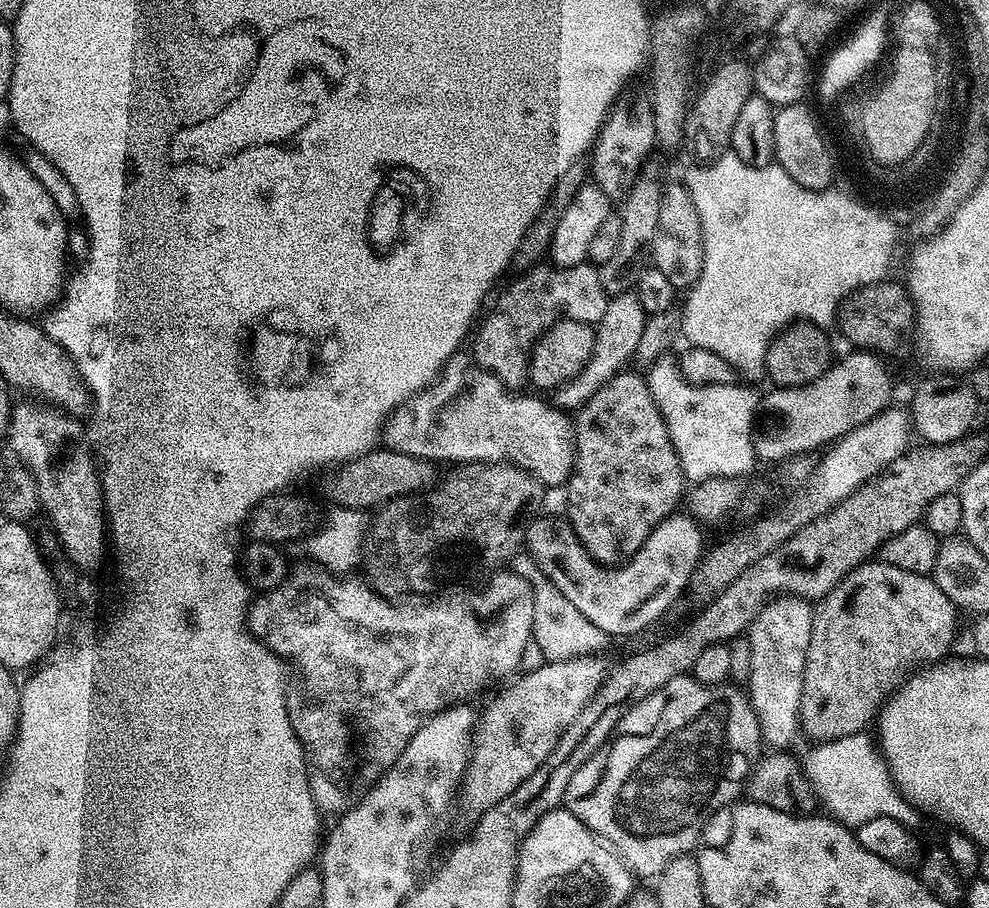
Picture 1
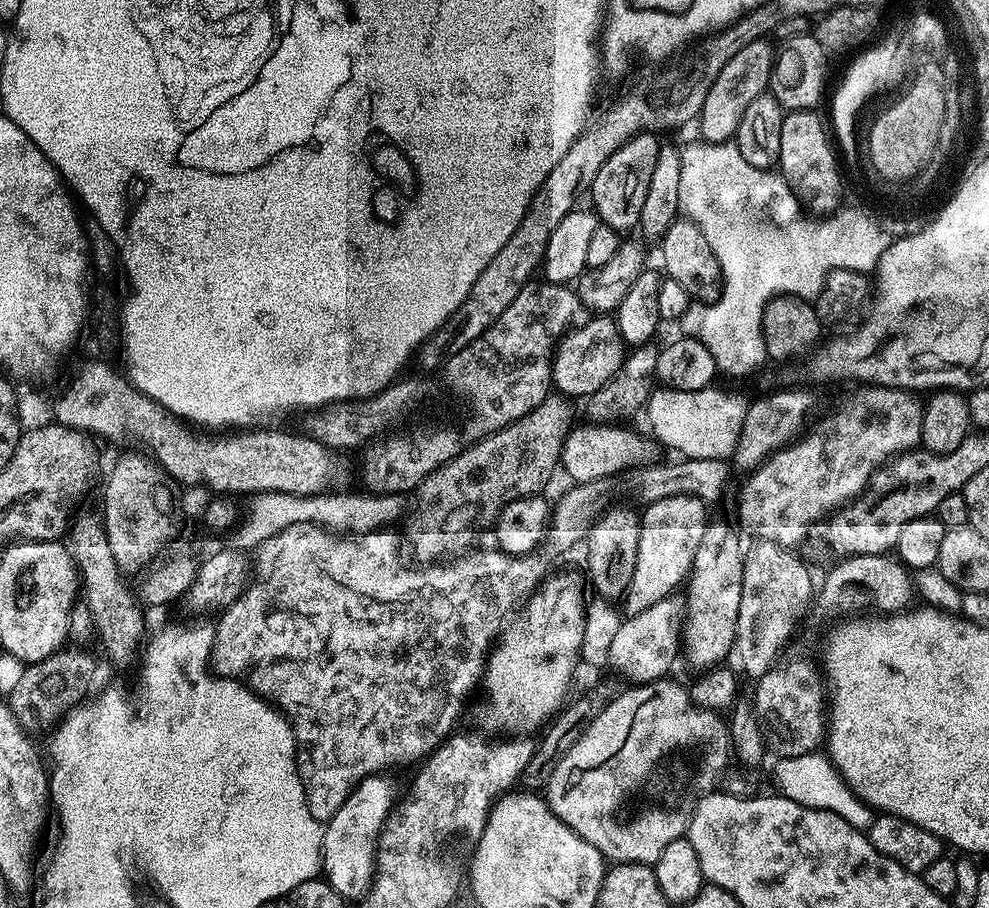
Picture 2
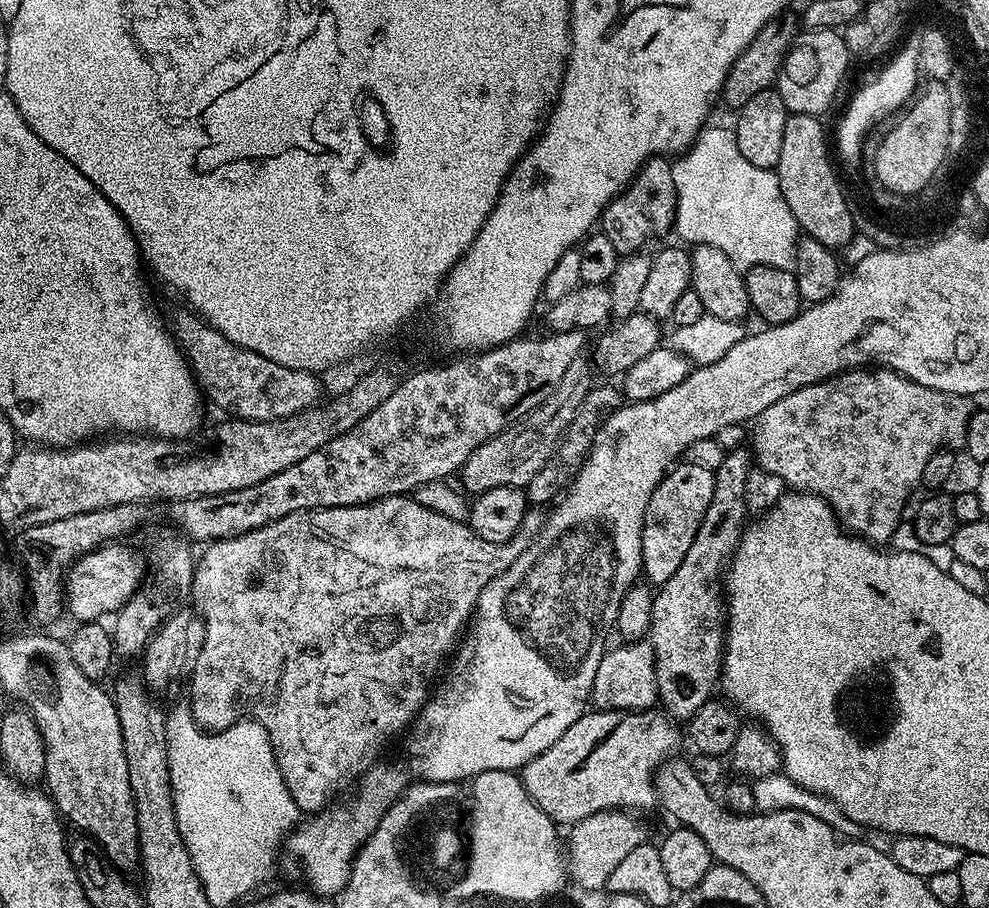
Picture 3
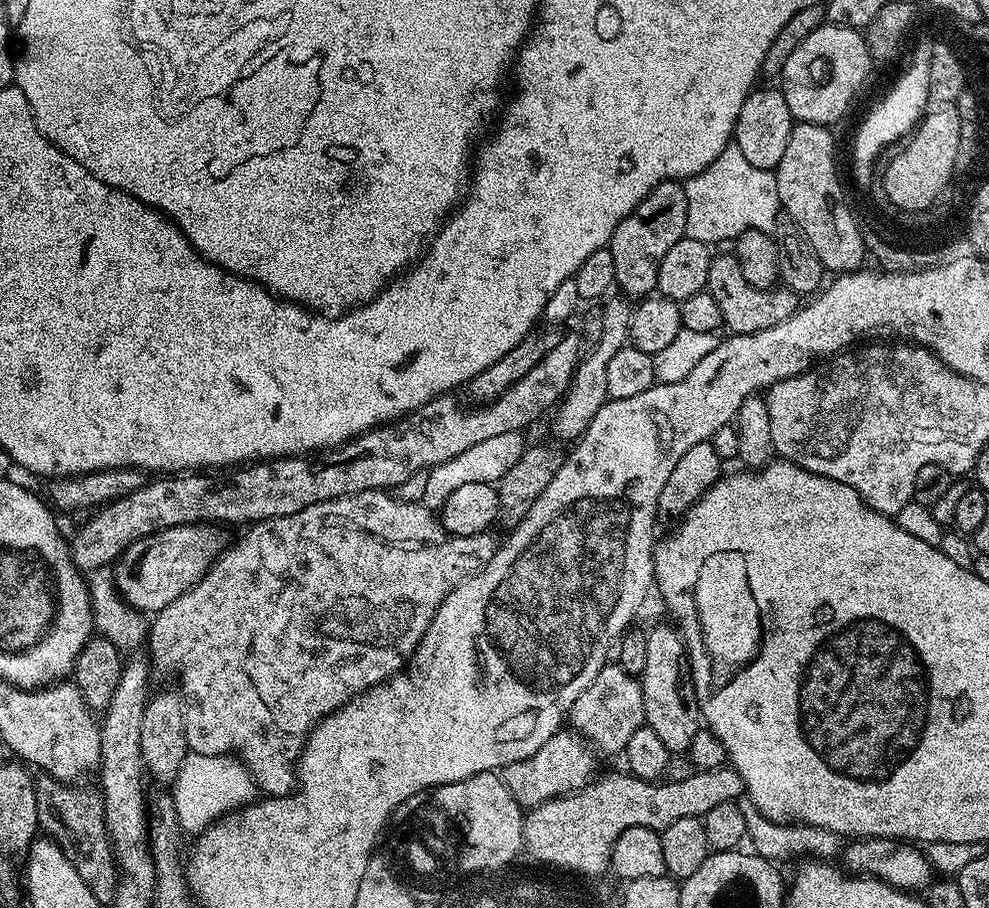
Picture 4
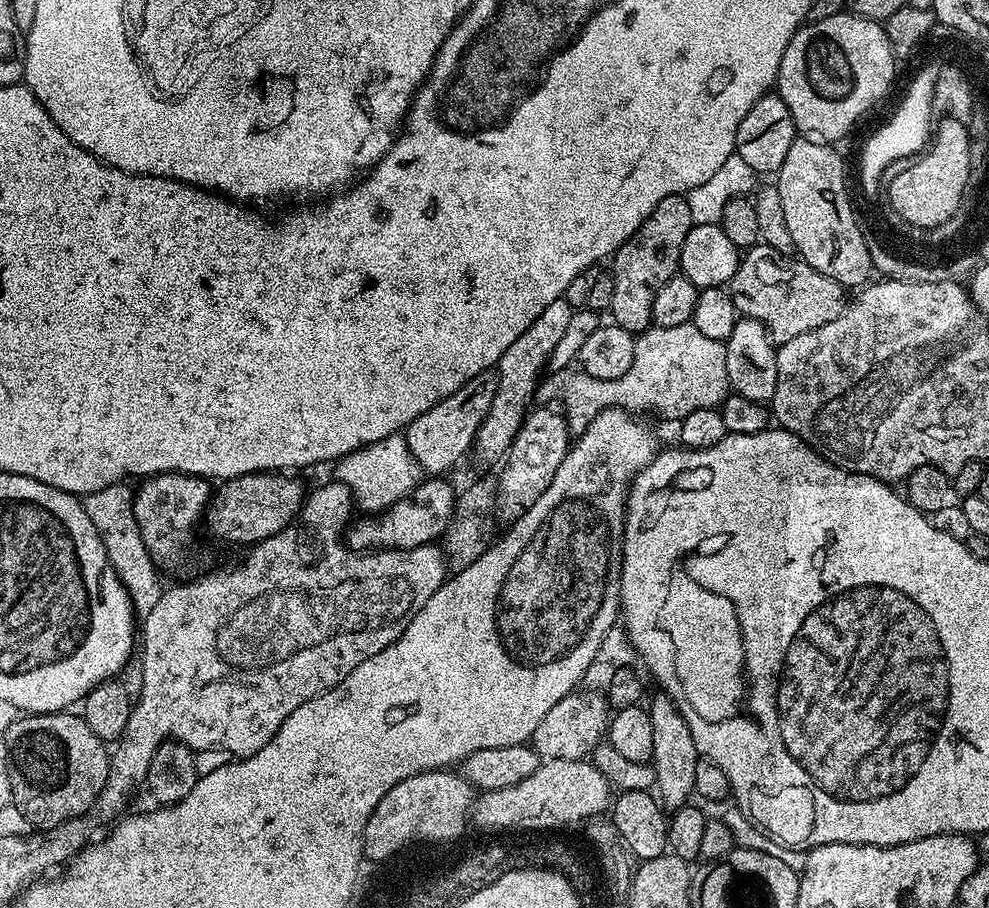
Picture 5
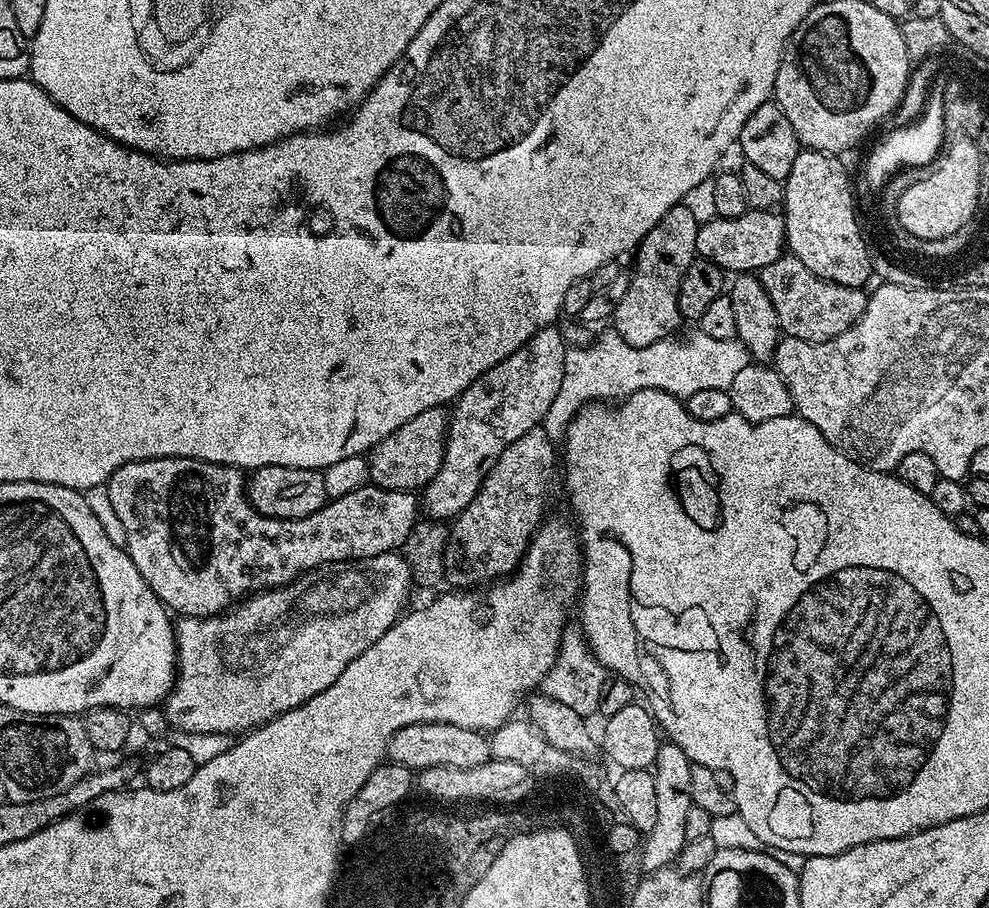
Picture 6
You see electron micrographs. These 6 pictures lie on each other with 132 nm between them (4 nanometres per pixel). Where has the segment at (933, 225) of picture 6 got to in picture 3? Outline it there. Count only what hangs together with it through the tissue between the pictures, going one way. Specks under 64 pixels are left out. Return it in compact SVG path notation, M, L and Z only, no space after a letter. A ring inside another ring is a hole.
M935 85L928 88L927 94L920 92L903 109L900 118L897 124L891 125L878 149L876 180L888 184L890 188L900 189L900 192L912 192L912 189L924 185L928 176L932 175L932 169L939 164L940 156L943 156L948 131L948 106L944 89Z

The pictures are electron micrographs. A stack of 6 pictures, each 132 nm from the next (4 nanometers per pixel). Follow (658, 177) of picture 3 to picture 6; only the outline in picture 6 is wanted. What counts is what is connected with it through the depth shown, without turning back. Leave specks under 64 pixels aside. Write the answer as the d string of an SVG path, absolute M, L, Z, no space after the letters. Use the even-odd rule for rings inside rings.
M681 202L658 218L658 226L654 226L654 230L650 230L650 234L646 234L646 238L635 249L636 273L631 273L628 289L615 301L610 317L616 335L621 336L630 346L641 348L669 339L675 333L672 331L682 324L676 295L684 271L697 259L699 229L700 223Z

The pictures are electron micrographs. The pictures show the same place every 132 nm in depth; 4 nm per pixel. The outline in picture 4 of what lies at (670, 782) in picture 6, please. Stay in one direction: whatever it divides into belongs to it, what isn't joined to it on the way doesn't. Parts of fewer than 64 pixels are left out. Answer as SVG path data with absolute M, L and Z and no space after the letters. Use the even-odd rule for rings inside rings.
M675 627L656 628L647 633L646 666L638 678L642 690L644 722L647 728L654 730L670 754L684 754L694 742L694 734L702 731L700 703L696 700L696 685L692 682L692 673L688 656L684 653L686 641Z

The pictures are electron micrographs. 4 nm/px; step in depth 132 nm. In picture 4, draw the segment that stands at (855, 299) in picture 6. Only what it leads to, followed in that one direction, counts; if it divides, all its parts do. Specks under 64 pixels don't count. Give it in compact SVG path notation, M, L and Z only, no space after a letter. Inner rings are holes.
M713 255L710 262L707 292L712 295L714 302L722 309L724 328L729 333L761 332L772 328L778 322L794 315L798 309L798 297L795 292L780 286L775 290L765 290L750 286L740 269L740 263L731 255ZM777 291L777 292L776 292Z

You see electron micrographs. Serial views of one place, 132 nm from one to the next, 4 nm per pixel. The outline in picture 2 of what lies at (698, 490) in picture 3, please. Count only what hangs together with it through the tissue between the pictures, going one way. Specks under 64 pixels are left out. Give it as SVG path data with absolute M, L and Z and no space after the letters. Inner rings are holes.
M671 496L647 505L640 516L640 541L638 542L638 562L634 566L634 578L626 593L629 613L646 610L654 602L673 595L676 587L683 585L692 570L694 554L702 534L708 528L710 515L705 501L696 496Z

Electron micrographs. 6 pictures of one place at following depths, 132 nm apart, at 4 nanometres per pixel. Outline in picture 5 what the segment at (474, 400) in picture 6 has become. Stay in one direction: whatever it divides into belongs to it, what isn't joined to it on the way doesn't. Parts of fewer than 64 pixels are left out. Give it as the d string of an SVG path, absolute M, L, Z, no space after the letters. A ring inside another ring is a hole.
M563 298L550 302L550 306L546 306L546 310L538 314L538 318L534 318L530 330L526 330L526 334L522 334L522 338L518 338L518 342L514 342L514 346L510 346L506 354L502 354L498 365L494 402L490 406L490 414L486 414L476 435L475 455L478 454L486 460L499 461L511 449L514 438L524 425L524 417L530 411L532 395L540 384L540 375L546 372L548 359L554 354L554 346L558 346L566 326L570 326L573 311Z

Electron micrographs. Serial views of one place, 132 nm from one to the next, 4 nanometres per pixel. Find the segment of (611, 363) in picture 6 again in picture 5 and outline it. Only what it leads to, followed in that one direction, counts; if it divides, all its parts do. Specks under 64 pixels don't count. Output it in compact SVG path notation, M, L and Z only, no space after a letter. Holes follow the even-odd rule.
M689 322L682 326L670 326L669 328L649 326L635 337L635 342L633 362L626 374L622 374L617 380L600 381L581 370L569 371L563 377L565 380L562 411L564 419L568 421L569 433L585 432L594 422L594 418L608 408L622 408L625 412L633 414L657 412L658 415L665 416L668 420L679 422L686 414L699 408L716 408L723 404L729 395L725 341L706 338L706 334L702 334L702 330L698 330Z

